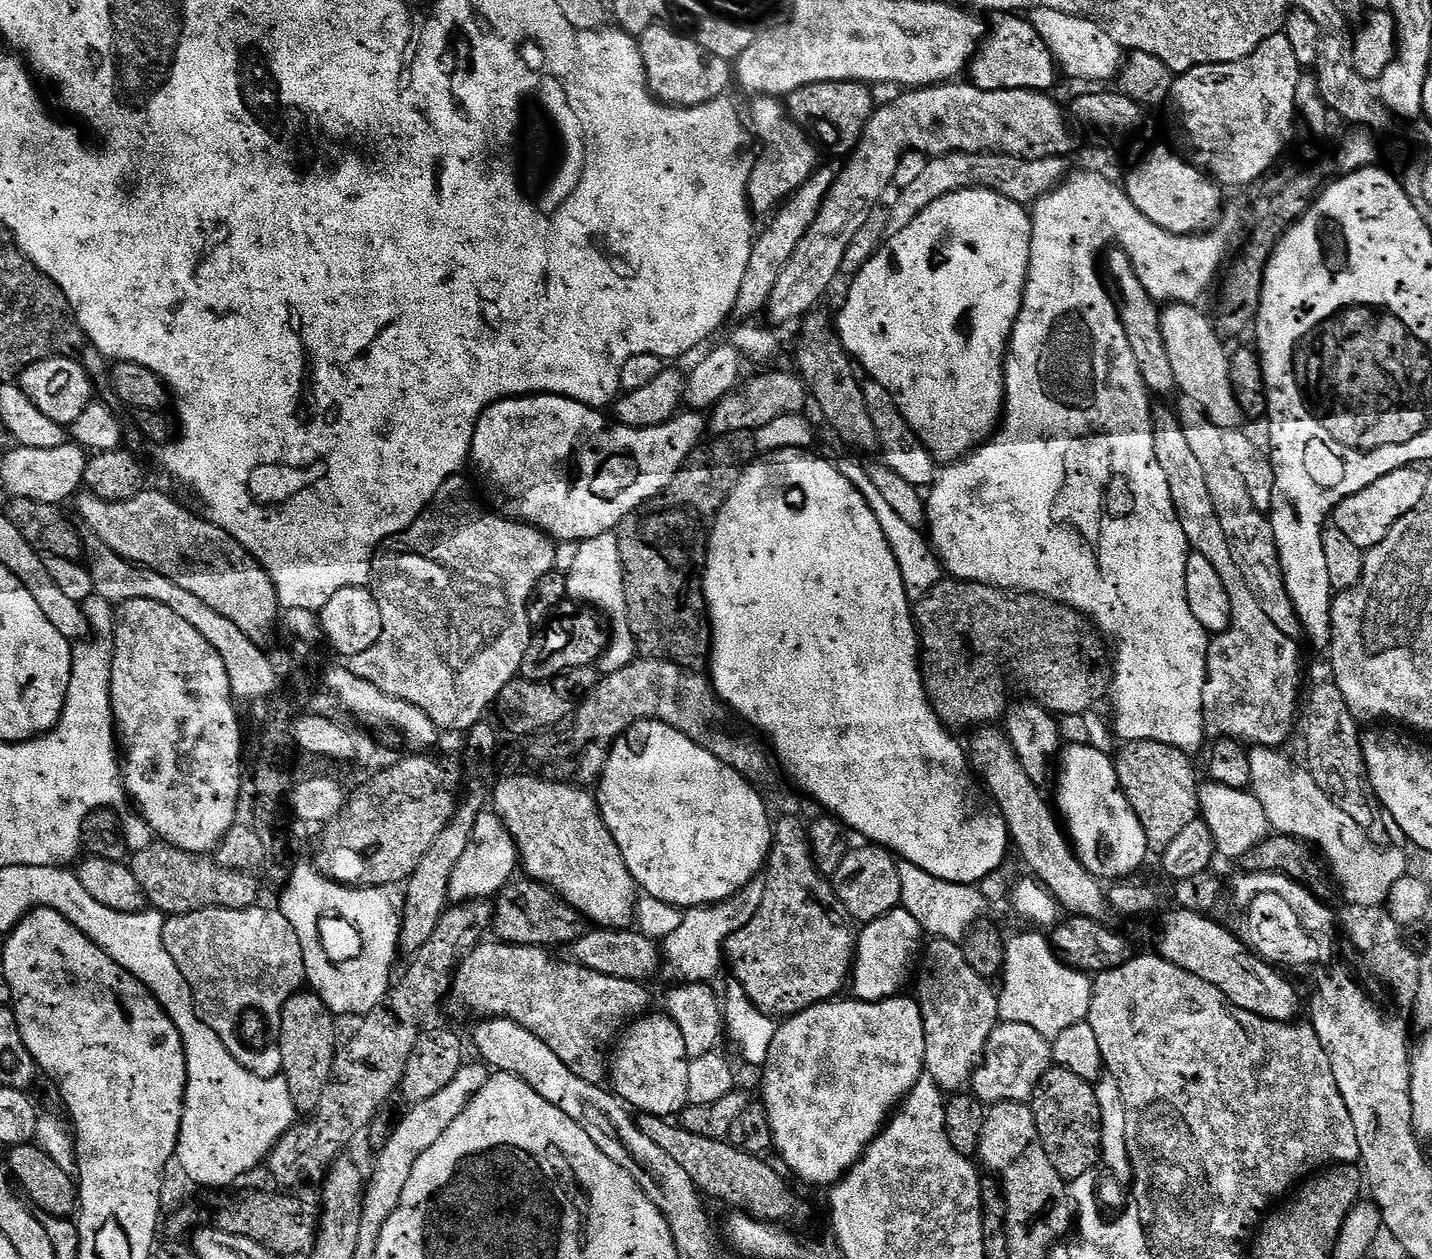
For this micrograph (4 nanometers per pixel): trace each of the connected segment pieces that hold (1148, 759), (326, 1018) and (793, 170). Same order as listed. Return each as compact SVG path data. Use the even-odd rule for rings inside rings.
M1134 740L1123 745L1124 753L1115 757L1116 773L1120 779L1120 788L1126 794L1134 814L1138 814L1138 822L1146 830L1146 838L1153 849L1164 850L1185 830L1198 819L1200 810L1200 789L1196 772L1192 769L1193 757L1187 752L1178 750L1169 744L1153 740Z
M301 990L284 1003L280 1014L280 1049L282 1050L282 1075L290 1086L290 1098L297 1113L315 1112L326 1086L330 1082L336 1061L338 1039L334 1015L315 991Z
M757 96L750 103L748 124L763 150L759 149L753 159L748 183L748 205L755 215L768 216L815 174L818 154L810 142L811 137L787 118L785 105L777 97Z

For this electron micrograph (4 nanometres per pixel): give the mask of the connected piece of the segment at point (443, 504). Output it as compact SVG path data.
M457 474L444 483L438 490L438 494L431 504L424 509L424 513L414 521L405 532L400 532L393 536L390 542L380 545L375 556L372 557L372 578L374 593L381 610L382 630L381 637L370 646L368 650L363 650L362 654L351 657L347 661L346 667L360 679L373 683L378 690L382 690L386 695L393 695L394 698L404 699L413 703L414 706L424 711L436 724L438 729L448 732L467 733L485 714L490 706L495 705L497 698L502 694L502 690L511 680L520 676L520 667L526 658L526 650L532 641L534 626L528 621L528 605L532 595L536 593L538 582L542 582L544 575L553 571L555 566L555 552L557 545L551 536L530 524L518 520L510 520L503 514L495 511L487 512L484 508L479 508L474 501L468 497L468 492L464 489L463 475Z

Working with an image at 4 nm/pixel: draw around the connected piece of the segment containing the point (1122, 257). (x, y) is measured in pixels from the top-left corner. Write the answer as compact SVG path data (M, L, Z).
M1113 247L1107 256L1108 272L1112 277L1107 278L1106 288L1111 295L1112 305L1116 308L1118 318L1126 330L1126 338L1130 342L1130 350L1132 350L1135 362L1138 363L1138 370L1142 374L1144 385L1153 395L1164 396L1171 391L1174 392L1177 389L1174 371L1166 354L1166 342L1162 342L1161 309L1157 301L1152 300L1139 282L1131 266L1130 258L1121 248Z

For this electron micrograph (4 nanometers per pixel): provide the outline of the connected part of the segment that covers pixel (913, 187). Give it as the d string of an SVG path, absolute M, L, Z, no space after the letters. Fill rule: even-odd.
M951 152L931 157L926 162L923 173L911 185L901 189L896 205L891 208L883 237L888 239L900 234L922 209L931 206L938 198L962 189L992 189L1019 204L1031 205L1046 193L1052 192L1067 177L1066 163L1065 157L1026 160L1000 153Z

